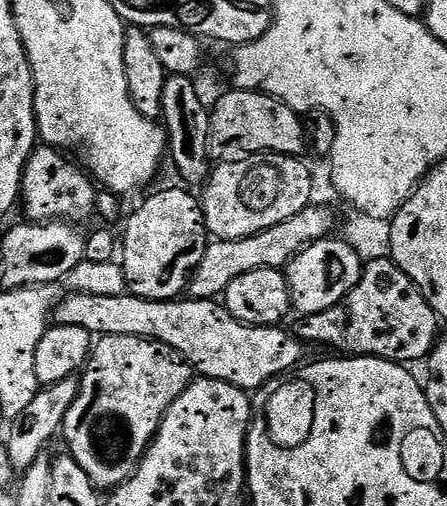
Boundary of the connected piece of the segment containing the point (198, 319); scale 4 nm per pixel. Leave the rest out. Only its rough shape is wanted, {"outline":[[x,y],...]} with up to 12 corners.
{"outline":[[67,292],[54,325],[149,337],[237,389],[303,364],[303,342],[217,300]]}

